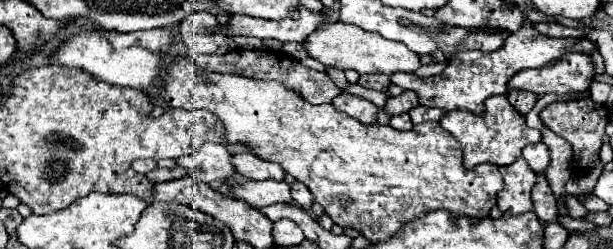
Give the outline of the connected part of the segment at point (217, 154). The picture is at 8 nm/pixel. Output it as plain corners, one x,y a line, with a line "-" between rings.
203,143
201,147
193,149
189,155
177,159
189,175
199,181
211,183
217,179
229,179
235,175
233,165
229,163
231,153
219,143

